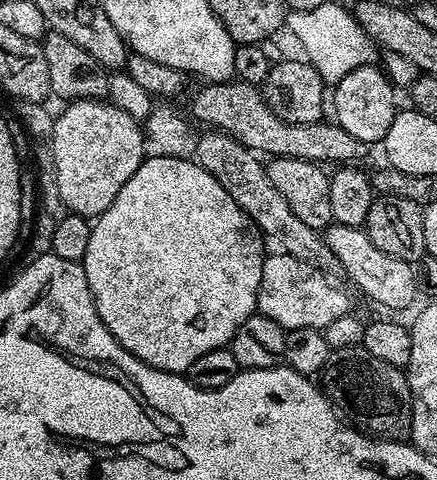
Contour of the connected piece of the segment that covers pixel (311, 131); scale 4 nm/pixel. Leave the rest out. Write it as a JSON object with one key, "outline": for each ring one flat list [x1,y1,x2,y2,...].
{"outline":[[232,79,227,82,204,84,201,87,191,101,194,115,225,134,235,136,241,144,247,145,258,154,267,153,266,156,274,158,289,156,292,159,311,160,322,165,345,165,360,162,362,155,369,151,368,144,359,141,357,137,351,137,336,122,283,121,270,109,264,92,256,84]]}

